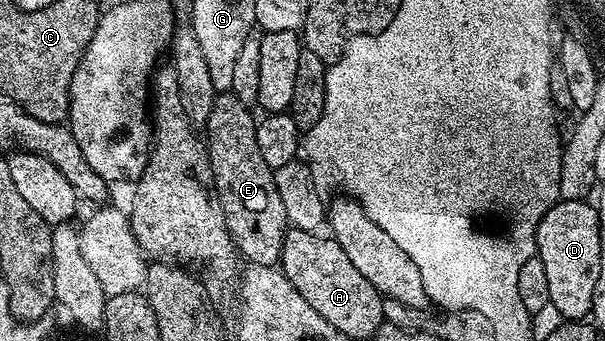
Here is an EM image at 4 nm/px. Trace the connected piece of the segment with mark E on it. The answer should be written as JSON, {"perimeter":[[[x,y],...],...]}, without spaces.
{"perimeter":[[[230,91],[218,94],[213,103],[213,111],[209,111],[209,119],[205,126],[205,144],[207,157],[211,160],[211,176],[213,178],[213,193],[217,198],[217,209],[227,233],[235,241],[238,256],[245,258],[250,264],[279,265],[281,247],[288,231],[285,207],[281,204],[281,195],[277,195],[275,170],[265,163],[261,151],[257,147],[257,117],[252,110],[241,103]]]}

